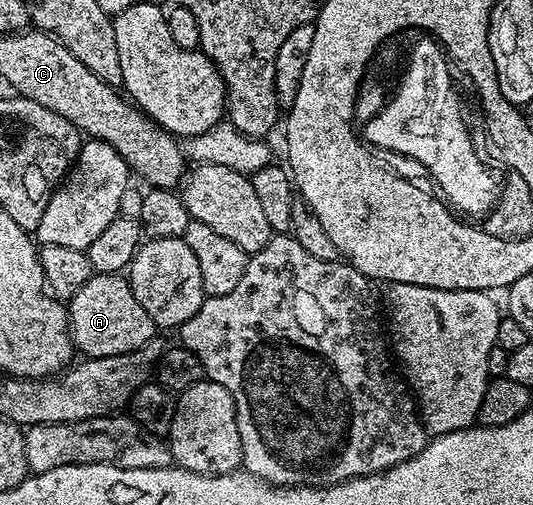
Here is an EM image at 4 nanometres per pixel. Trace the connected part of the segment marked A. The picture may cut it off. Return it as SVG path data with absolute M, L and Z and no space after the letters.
M95 273L69 299L69 324L74 346L83 352L84 358L104 357L105 355L125 355L134 349L147 345L156 336L157 326L149 319L149 311L137 303L137 295L133 295L130 280L123 273Z

